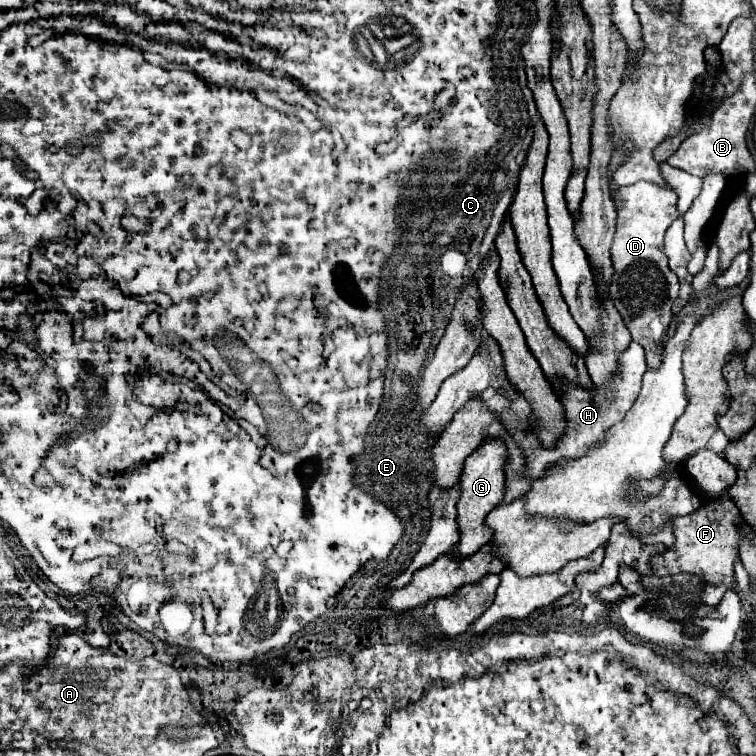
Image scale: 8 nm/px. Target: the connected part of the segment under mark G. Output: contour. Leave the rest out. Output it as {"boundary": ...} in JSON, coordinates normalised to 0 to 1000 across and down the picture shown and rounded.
{"boundary":[[[646,581],[614,612],[611,631],[606,639],[608,657],[606,657],[606,668],[603,668],[603,673],[606,673],[603,692],[608,700],[608,716],[598,729],[601,739],[606,739],[606,742],[627,734],[632,726],[638,726],[648,716],[648,700],[643,700],[640,687],[643,687],[643,679],[648,679],[648,673],[653,673],[667,657],[667,649],[664,649],[667,647],[667,623],[664,623],[667,610],[669,610],[667,586]]]}

